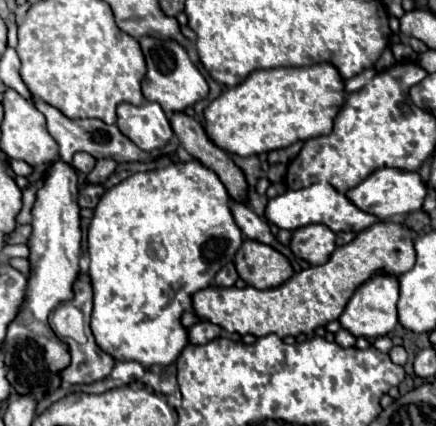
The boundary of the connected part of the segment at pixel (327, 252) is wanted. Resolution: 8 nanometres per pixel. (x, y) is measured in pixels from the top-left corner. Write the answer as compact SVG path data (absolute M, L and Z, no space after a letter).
M311 224L293 232L289 248L299 260L309 262L311 266L319 266L333 254L335 234L323 224Z

